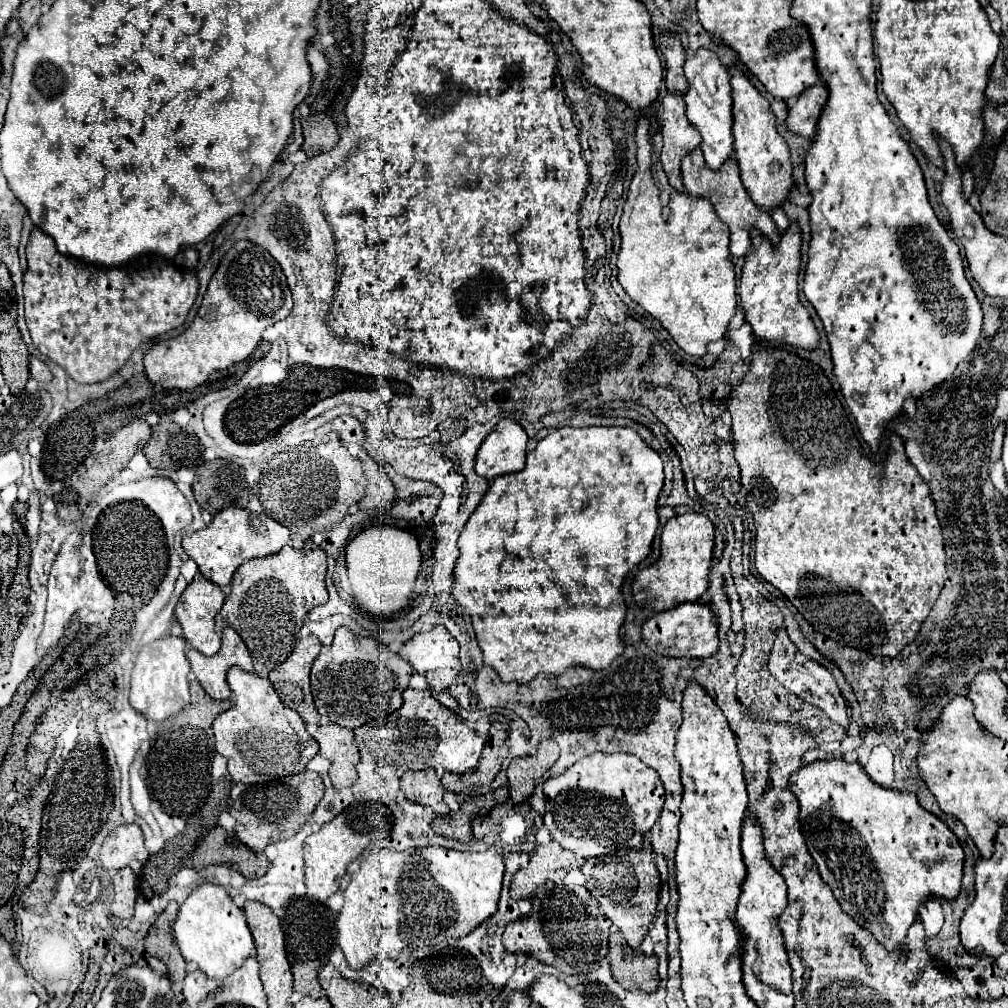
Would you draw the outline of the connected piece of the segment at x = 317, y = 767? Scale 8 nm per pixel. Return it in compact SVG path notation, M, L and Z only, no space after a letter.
M316 755L308 762L308 769L312 769L312 771L318 771L318 773L320 773L320 777L328 775L329 768L330 762L321 755Z

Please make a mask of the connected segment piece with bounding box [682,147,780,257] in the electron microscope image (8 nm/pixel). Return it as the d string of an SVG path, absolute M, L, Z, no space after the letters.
M696 147L694 151L690 151L690 155L686 159L682 159L682 179L684 179L684 191L696 195L696 197L708 197L718 213L718 217L728 225L730 229L730 253L736 257L744 257L750 251L750 227L760 229L774 245L780 241L778 235L778 227L772 221L768 211L762 211L748 195L748 191L744 189L742 181L740 181L740 169L736 165L734 159L728 159L718 171L710 169L704 161L702 149Z

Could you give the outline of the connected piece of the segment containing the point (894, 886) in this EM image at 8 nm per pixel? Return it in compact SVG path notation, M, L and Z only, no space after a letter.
M818 759L818 761L812 761L804 767L800 767L796 773L792 773L790 777L790 787L788 787L794 797L798 799L800 803L800 827L802 827L802 835L808 845L808 851L812 855L812 859L816 861L818 865L818 871L822 875L822 879L830 885L834 897L838 899L838 903L842 905L842 909L864 929L868 929L878 943L882 943L888 951L894 949L896 945L902 943L902 939L906 937L906 931L908 927L914 923L916 919L916 913L918 913L918 907L920 903L924 903L924 899L928 895L934 895L934 897L946 897L946 899L954 899L958 893L960 893L960 881L962 881L962 867L964 867L964 851L956 839L956 835L946 827L944 821L940 821L936 815L928 813L924 807L918 807L918 801L916 801L916 795L914 793L894 793L890 789L884 789L880 785L876 785L868 773L860 767L860 763L848 763L844 759Z

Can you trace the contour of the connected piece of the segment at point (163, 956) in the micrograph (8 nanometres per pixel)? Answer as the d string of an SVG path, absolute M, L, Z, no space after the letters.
M172 901L160 913L160 917L156 919L150 933L144 939L146 953L150 953L150 955L154 955L166 963L168 975L174 983L184 981L184 977L186 977L186 961L182 959L178 945L174 943L174 937L172 937L172 925L176 919L176 911L178 911L178 905Z

